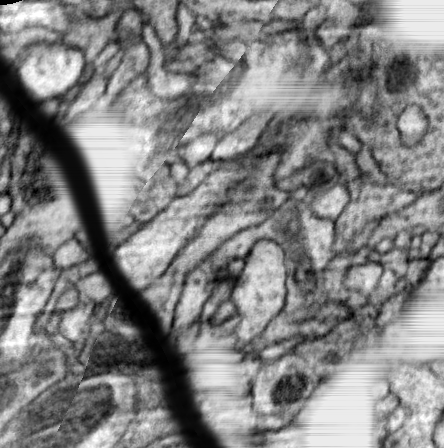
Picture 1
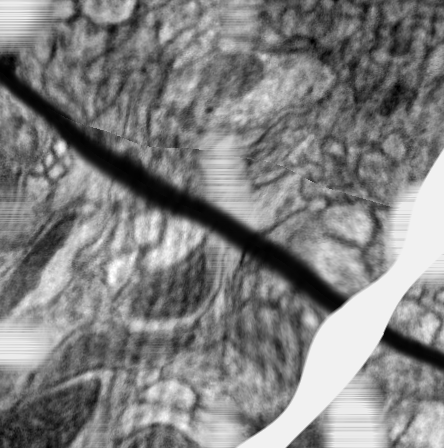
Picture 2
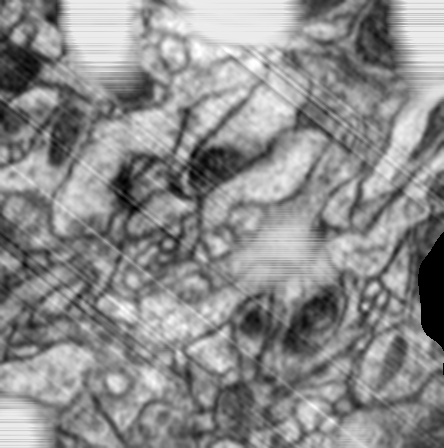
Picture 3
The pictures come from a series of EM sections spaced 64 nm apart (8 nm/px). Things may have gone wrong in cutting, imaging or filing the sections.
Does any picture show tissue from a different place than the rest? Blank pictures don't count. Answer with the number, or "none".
none

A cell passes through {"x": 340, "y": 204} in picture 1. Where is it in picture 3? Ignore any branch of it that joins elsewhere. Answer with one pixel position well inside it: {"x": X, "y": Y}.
{"x": 92, "y": 192}

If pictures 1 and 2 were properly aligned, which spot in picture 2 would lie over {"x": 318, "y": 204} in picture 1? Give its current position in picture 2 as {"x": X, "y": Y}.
{"x": 339, "y": 223}

